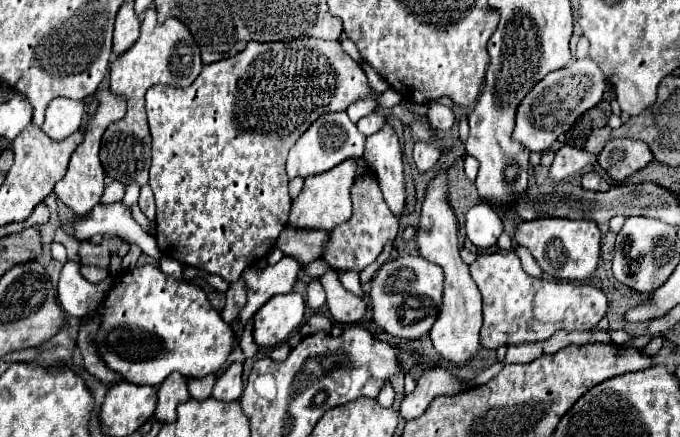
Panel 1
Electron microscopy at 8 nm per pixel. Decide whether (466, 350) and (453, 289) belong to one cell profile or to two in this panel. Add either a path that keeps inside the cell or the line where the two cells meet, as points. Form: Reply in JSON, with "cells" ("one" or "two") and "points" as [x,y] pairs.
{"cells":"one","points":[[458,321]]}

